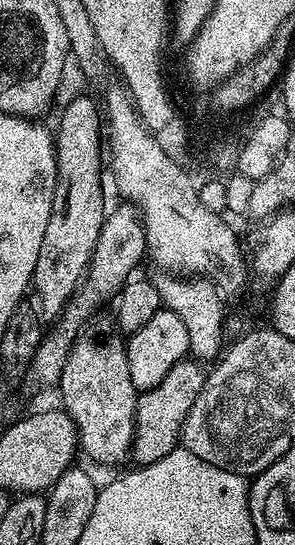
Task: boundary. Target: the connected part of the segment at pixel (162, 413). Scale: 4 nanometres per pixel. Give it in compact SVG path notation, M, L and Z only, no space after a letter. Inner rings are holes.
M187 358L176 362L176 366L172 366L166 377L157 386L152 386L152 390L137 397L132 449L132 460L135 460L135 465L156 462L173 448L179 447L184 418L188 418L188 410L192 410L192 402L196 402L196 394L200 394L206 381L206 374L207 369L199 361Z

